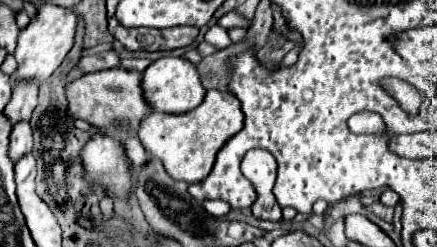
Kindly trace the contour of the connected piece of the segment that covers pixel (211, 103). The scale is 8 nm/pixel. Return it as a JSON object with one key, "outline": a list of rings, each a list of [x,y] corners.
{"outline":[[[208,91],[204,101],[182,115],[168,115],[168,113],[150,113],[140,121],[138,137],[144,145],[144,149],[158,157],[168,175],[186,181],[186,183],[198,183],[204,177],[208,177],[218,149],[230,139],[234,133],[238,133],[244,125],[244,113],[240,109],[240,101],[228,93],[228,91]]]}

